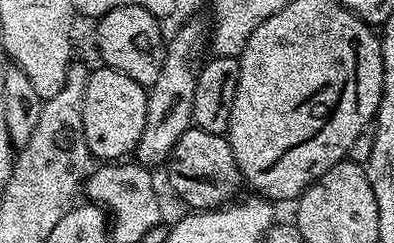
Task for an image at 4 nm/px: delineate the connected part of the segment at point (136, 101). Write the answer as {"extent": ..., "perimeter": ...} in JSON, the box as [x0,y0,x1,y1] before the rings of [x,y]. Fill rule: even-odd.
{"extent":[83,67,147,163],"perimeter":[[[99,67],[96,73],[88,72],[83,96],[83,130],[92,158],[103,163],[130,158],[141,139],[141,131],[145,131],[146,110],[147,89],[129,79],[129,75],[106,67]]]}

